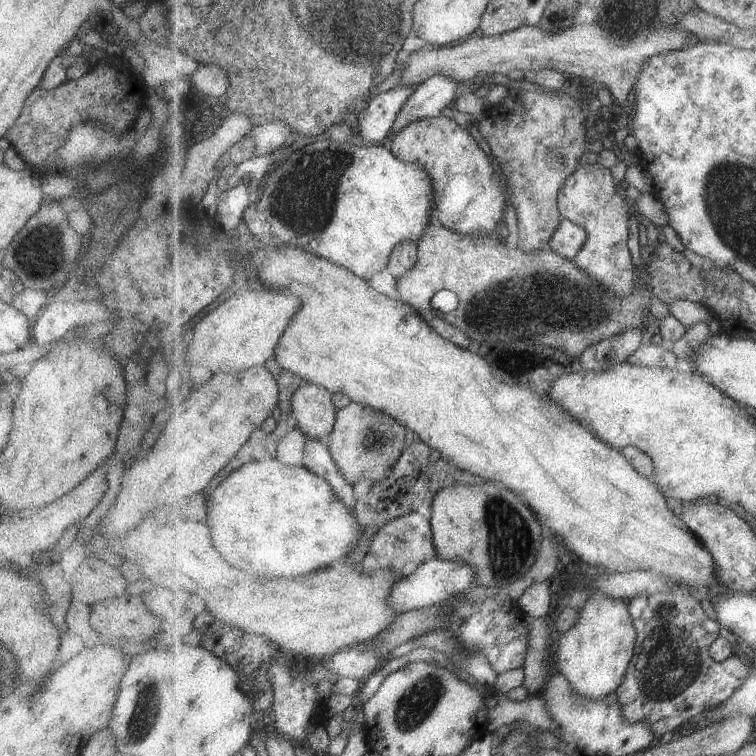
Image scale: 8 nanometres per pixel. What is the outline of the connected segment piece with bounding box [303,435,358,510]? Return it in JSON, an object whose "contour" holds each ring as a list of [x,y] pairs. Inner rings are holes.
{"contour":[[[306,436],[306,451],[303,457],[303,466],[311,469],[317,476],[325,477],[331,483],[334,491],[344,500],[344,503],[353,510],[358,503],[355,498],[353,485],[343,476],[337,461],[329,450],[318,438]]]}

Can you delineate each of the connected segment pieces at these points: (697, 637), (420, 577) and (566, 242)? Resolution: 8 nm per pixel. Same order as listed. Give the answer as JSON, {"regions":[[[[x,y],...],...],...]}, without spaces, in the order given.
{"regions":[[[[689,591],[637,595],[629,600],[628,607],[638,630],[637,646],[626,675],[616,690],[623,716],[628,721],[647,721],[657,737],[669,730],[680,731],[686,724],[696,722],[729,700],[750,675],[750,666],[735,654],[721,662],[711,656],[710,646],[720,637],[723,626],[717,619],[707,616],[699,596]]],[[[433,557],[417,566],[409,575],[403,575],[398,582],[395,581],[388,602],[399,613],[406,613],[443,603],[465,593],[473,584],[476,584],[476,570],[471,565],[462,560],[448,561]]],[[[562,219],[559,228],[551,237],[548,248],[574,260],[587,239],[588,232],[584,226],[569,219]]]]}

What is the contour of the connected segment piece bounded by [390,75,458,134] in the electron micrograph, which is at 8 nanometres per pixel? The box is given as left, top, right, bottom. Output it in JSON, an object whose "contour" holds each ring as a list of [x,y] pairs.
{"contour":[[[435,75],[420,84],[416,91],[402,104],[401,110],[393,123],[391,134],[401,132],[413,121],[425,117],[439,117],[442,110],[455,103],[457,81],[445,75]]]}

